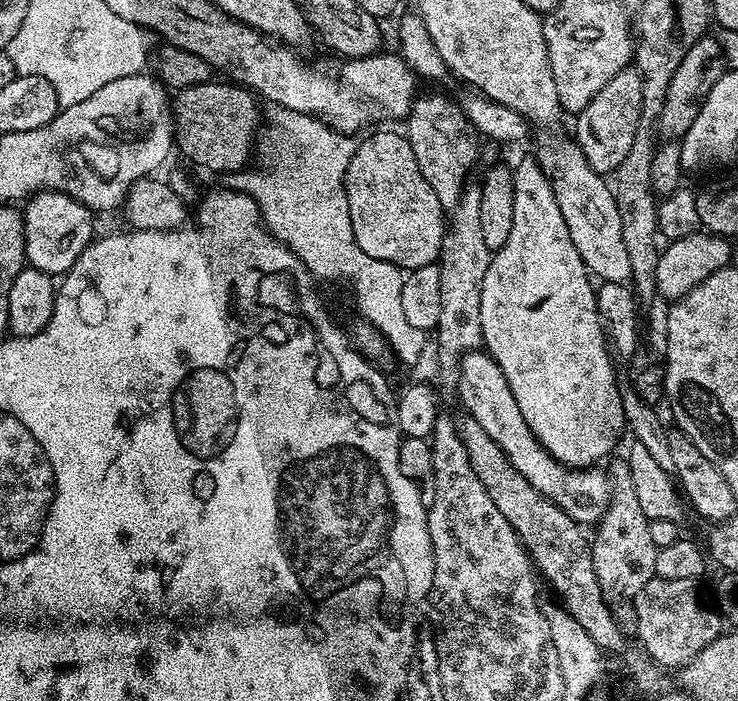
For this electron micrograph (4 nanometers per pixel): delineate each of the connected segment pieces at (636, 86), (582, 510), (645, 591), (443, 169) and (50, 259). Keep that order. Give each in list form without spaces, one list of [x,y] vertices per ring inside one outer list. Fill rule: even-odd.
[[[634,66],[618,70],[618,74],[614,74],[614,78],[610,78],[610,82],[606,82],[606,86],[602,86],[602,90],[598,90],[598,94],[594,94],[594,98],[590,98],[590,102],[575,117],[574,139],[582,150],[586,162],[590,162],[594,171],[601,174],[612,174],[615,173],[618,166],[622,166],[622,158],[626,158],[626,154],[630,154],[630,146],[634,146],[634,134],[638,130],[638,118],[641,114],[642,78],[639,70]]]
[[[487,351],[465,352],[461,356],[459,392],[460,400],[464,403],[463,411],[474,417],[482,430],[486,430],[486,434],[490,434],[490,438],[498,442],[510,466],[514,466],[514,470],[518,470],[518,474],[522,474],[522,478],[526,478],[526,482],[530,482],[530,486],[534,486],[538,494],[566,510],[566,514],[570,514],[570,518],[574,518],[581,526],[596,526],[603,520],[612,493],[607,471],[596,466],[583,470],[567,468],[554,459],[540,445],[530,426],[526,426],[526,418],[522,418],[518,402],[514,402],[514,390],[510,390],[506,374],[502,374],[498,362],[494,362]]]
[[[657,578],[646,582],[646,586],[642,586],[642,590],[636,595],[634,629],[636,628],[637,634],[640,635],[639,647],[665,670],[687,664],[690,658],[694,658],[694,654],[706,650],[710,642],[722,635],[722,617],[709,601],[709,605],[704,601],[700,586],[690,578]]]
[[[421,95],[408,113],[406,123],[406,135],[414,150],[414,158],[418,158],[422,178],[430,182],[430,190],[434,190],[443,208],[456,208],[470,180],[468,171],[476,164],[476,128],[464,115],[463,107],[459,103],[451,104],[444,96]]]
[[[38,192],[35,196],[27,197],[22,215],[24,259],[31,267],[47,272],[53,278],[63,277],[65,272],[70,271],[94,239],[92,209],[61,192]]]

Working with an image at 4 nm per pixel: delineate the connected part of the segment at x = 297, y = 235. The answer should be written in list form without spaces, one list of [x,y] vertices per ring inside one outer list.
[[[276,108],[273,111],[272,125],[268,128],[268,141],[265,142],[264,152],[266,154],[265,168],[268,172],[248,172],[249,170],[241,170],[231,173],[230,184],[238,192],[244,192],[250,198],[256,200],[256,204],[260,208],[260,217],[264,219],[264,224],[267,226],[269,232],[273,236],[277,236],[283,244],[287,246],[290,251],[298,257],[299,260],[306,266],[308,276],[314,278],[317,276],[320,280],[345,280],[346,283],[352,287],[352,292],[356,295],[356,300],[360,303],[360,312],[367,323],[373,326],[384,335],[385,340],[388,342],[388,347],[404,364],[416,364],[420,360],[420,355],[424,352],[424,340],[426,340],[426,333],[422,330],[418,330],[414,326],[410,326],[410,321],[406,319],[406,314],[402,307],[402,282],[404,281],[405,273],[396,265],[390,262],[382,262],[378,258],[370,258],[370,254],[366,254],[366,250],[362,250],[362,246],[358,246],[358,242],[354,238],[354,230],[350,226],[350,206],[346,202],[346,190],[344,189],[344,179],[346,178],[346,166],[350,166],[350,158],[354,158],[354,150],[356,149],[358,140],[355,135],[339,132],[338,129],[334,129],[329,124],[324,124],[319,120],[317,116],[307,116],[301,112],[295,112],[289,108]]]

